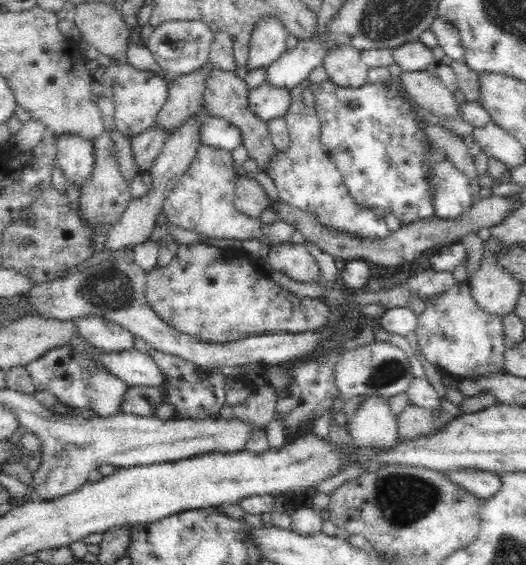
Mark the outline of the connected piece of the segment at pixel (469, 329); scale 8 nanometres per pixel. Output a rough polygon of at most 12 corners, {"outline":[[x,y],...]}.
{"outline":[[466,282],[425,298],[426,361],[461,379],[504,369],[502,317]]}

